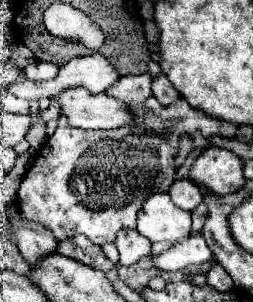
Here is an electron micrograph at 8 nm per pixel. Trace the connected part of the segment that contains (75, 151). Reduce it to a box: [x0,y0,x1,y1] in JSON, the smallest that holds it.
[18,97,236,245]

